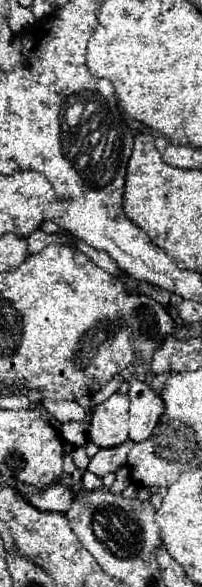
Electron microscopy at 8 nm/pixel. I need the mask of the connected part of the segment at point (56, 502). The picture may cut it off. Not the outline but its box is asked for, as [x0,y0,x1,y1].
[27,484,73,512]

